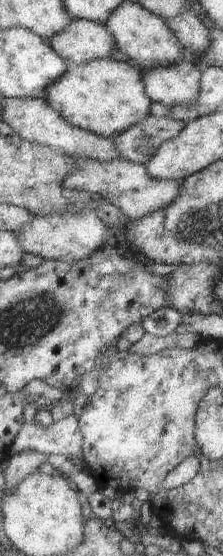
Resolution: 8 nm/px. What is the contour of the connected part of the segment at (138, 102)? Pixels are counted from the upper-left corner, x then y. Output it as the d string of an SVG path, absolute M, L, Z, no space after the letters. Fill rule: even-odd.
M110 58L82 64L69 62L67 73L45 90L44 100L74 126L112 140L123 130L144 120L150 114L153 102L143 83L141 70L128 61Z

